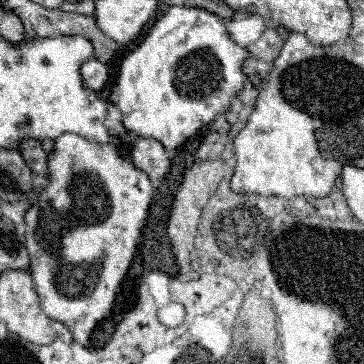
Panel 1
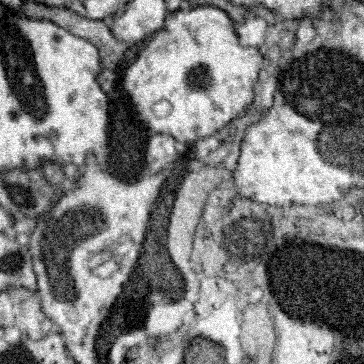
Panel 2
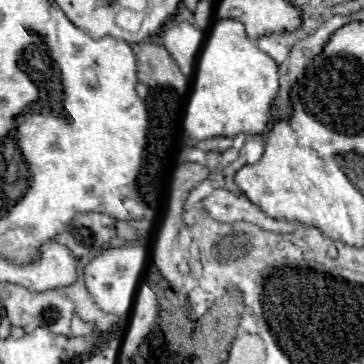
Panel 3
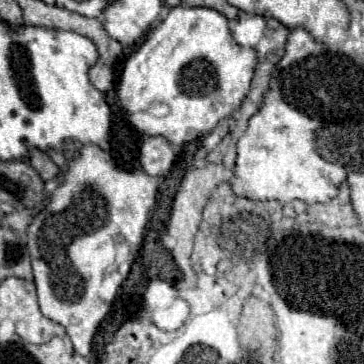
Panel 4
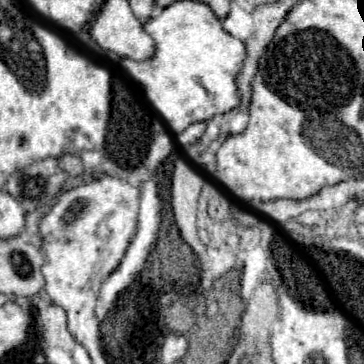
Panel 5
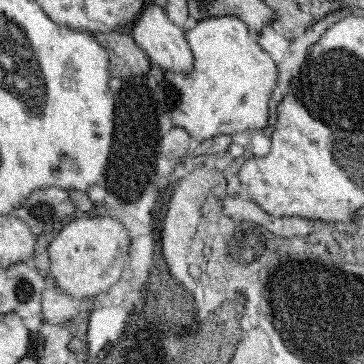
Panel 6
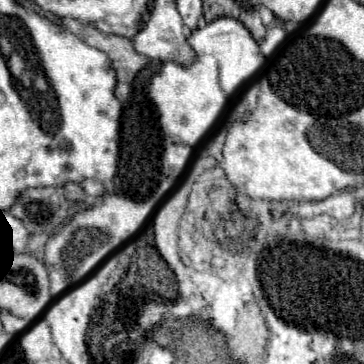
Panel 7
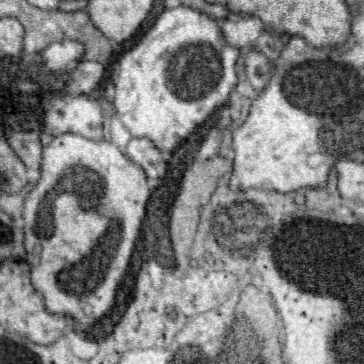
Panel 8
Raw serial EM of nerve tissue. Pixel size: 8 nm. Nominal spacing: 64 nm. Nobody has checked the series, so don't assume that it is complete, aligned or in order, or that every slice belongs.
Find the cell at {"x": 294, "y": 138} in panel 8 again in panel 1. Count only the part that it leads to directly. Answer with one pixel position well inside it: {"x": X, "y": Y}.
{"x": 325, "y": 107}

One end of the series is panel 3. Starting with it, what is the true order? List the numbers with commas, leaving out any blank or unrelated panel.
3, 6, 5, 7, 2, 4, 1, 8

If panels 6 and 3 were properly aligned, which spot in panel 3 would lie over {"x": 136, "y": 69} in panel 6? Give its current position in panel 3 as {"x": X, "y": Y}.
{"x": 162, "y": 74}

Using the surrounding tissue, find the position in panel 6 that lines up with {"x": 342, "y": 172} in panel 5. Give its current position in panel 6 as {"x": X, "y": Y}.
{"x": 363, "y": 190}

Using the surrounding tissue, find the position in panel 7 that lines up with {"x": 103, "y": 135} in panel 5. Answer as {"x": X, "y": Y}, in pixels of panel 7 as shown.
{"x": 113, "y": 171}

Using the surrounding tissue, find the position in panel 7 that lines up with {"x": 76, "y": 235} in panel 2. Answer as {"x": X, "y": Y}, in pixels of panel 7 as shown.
{"x": 87, "y": 244}

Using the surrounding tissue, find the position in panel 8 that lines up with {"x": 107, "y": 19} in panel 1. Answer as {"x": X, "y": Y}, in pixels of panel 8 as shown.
{"x": 107, "y": 19}

